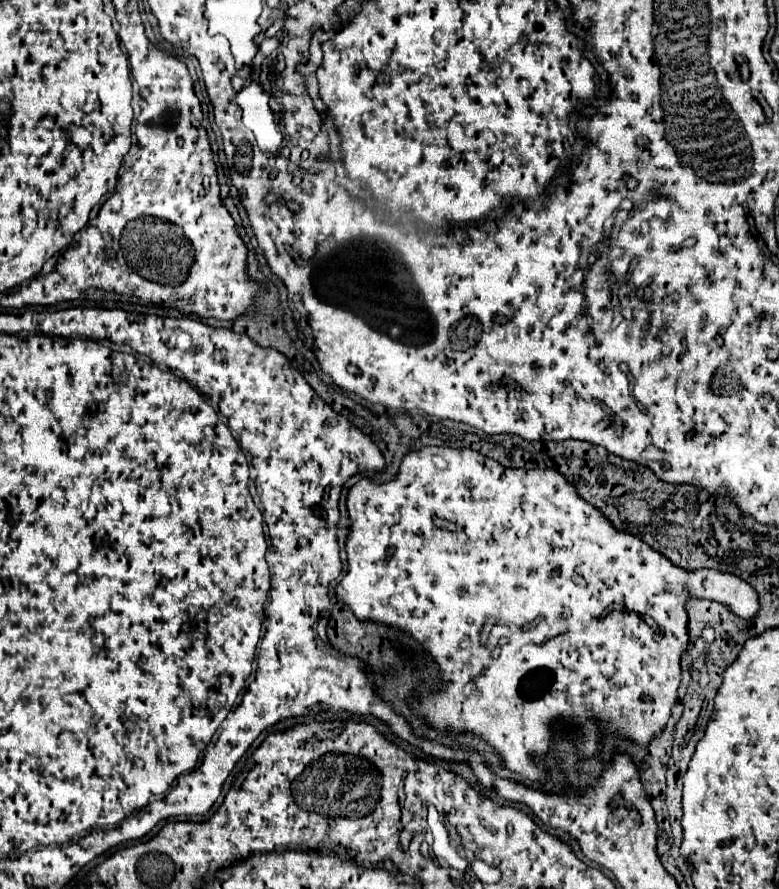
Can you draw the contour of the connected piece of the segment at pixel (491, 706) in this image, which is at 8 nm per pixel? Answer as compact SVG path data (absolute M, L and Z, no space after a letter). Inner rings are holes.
M424 447L424 449L420 449L420 451L408 453L408 455L404 457L402 465L400 465L400 473L398 473L396 481L378 485L378 483L374 483L374 481L370 481L370 479L360 479L360 481L350 489L350 495L348 495L348 513L350 513L350 521L352 521L352 525L350 525L350 535L348 535L348 541L346 541L348 575L346 575L346 577L340 581L340 585L336 587L338 599L342 599L342 601L354 611L354 615L356 615L358 619L362 619L362 621L364 621L364 619L372 619L372 621L382 623L382 625L386 625L386 627L396 627L396 629L408 631L420 645L424 645L424 649L430 653L430 657L440 665L440 669L442 669L442 679L444 679L444 683L446 683L446 687L448 687L448 689L442 689L440 693L430 693L430 691L424 691L424 689L422 689L422 691L420 691L420 697L410 701L410 707L414 707L414 711L418 711L422 717L426 717L428 723L430 723L432 727L436 727L438 731L450 731L450 733L468 731L468 733L472 733L472 735L476 735L476 737L482 737L484 741L492 743L494 749L496 749L496 753L504 759L506 767L508 767L512 773L518 773L518 775L522 775L524 779L530 779L530 781L538 781L538 779L544 781L544 779L546 779L544 769L538 767L538 765L534 765L532 761L534 761L534 759L542 759L542 757L548 753L548 745L550 745L550 741L552 741L552 739L550 739L550 721L556 721L556 719L562 719L562 717L570 717L570 715L584 717L584 719L592 719L592 717L594 717L594 719L602 721L604 727L614 729L614 731L618 731L618 733L622 733L622 735L634 739L638 745L648 745L648 741L650 741L654 735L658 735L658 733L662 731L662 727L664 727L664 725L668 723L668 719L670 719L670 709L672 709L672 705L676 703L676 691L678 691L678 685L680 685L680 655L682 655L682 653L686 651L686 647L688 647L688 643L686 643L686 611L684 611L684 603L686 603L690 597L700 597L700 599L724 603L732 613L736 613L738 617L742 617L742 619L746 619L746 621L754 619L754 617L758 615L758 611L760 611L758 593L756 593L754 587L748 585L744 579L740 579L738 575L722 573L722 571L714 571L714 569L700 569L700 571L690 573L690 571L684 571L684 569L672 565L664 555L652 551L652 549L650 549L646 543L642 543L638 537L632 537L632 535L628 535L628 533L616 531L616 529L612 527L612 523L610 523L608 519L604 519L596 507L588 505L586 501L581 499L576 491L576 486L570 485L570 483L564 479L564 475L560 475L558 471L554 471L554 469L508 469L508 467L502 467L498 461L488 459L488 457L484 457L484 455L480 455L480 453L472 451L472 449ZM436 517L438 517L438 519L446 519L448 523L454 523L456 527L460 527L460 531L458 531L458 533L452 533L452 531L444 531L444 529L436 527ZM560 635L564 635L564 643L566 643L566 647L564 647L564 657L560 655L560 647L558 647L558 653L544 653L544 651L542 651L544 643L550 641L550 639L556 639L556 637L560 637ZM496 647L500 647L500 655L498 655L498 657L492 657L492 651L494 651ZM644 697L650 697L652 703L642 703Z

